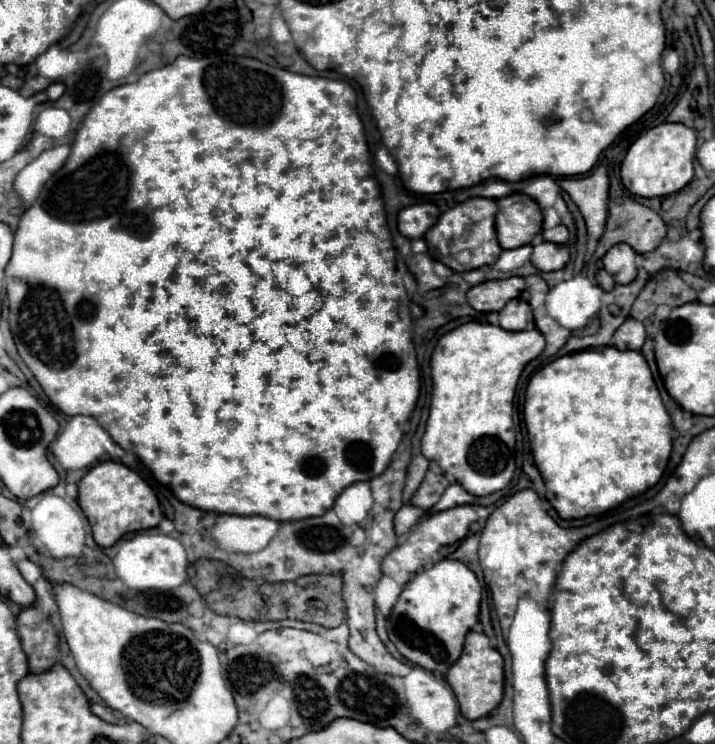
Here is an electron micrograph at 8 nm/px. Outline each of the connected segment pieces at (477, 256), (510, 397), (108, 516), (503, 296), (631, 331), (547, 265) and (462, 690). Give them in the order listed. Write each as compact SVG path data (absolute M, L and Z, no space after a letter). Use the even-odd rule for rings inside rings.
M469 198L455 208L441 214L437 226L425 234L425 242L429 246L429 256L433 260L443 262L455 272L467 272L475 270L487 264L495 264L495 260L501 256L503 248L497 242L495 234L495 214L497 204L489 198Z
M467 322L451 332L447 332L443 338L439 338L435 350L433 350L433 356L431 356L431 378L433 378L433 394L431 394L431 406L429 406L429 420L427 420L427 428L425 428L425 434L423 434L423 440L421 440L421 452L427 460L433 460L441 466L441 470L445 474L451 474L455 476L455 480L473 496L489 496L493 492L499 492L503 490L511 478L513 478L513 472L515 472L515 432L514 425L511 422L511 414L514 411L514 396L515 388L519 381L519 376L525 368L527 362L531 362L533 358L537 358L545 348L545 338L539 330L523 330L523 332L507 332L503 330L501 326L493 326L493 324L481 324L481 322Z
M101 462L89 468L89 472L79 482L79 498L81 510L91 522L93 538L101 548L113 546L123 534L155 528L163 514L159 510L159 502L151 486L133 470L129 470L121 462Z
M519 276L507 280L489 280L469 288L467 302L477 312L499 312L509 300L525 290L525 280Z
M627 318L613 336L613 346L617 350L641 350L645 342L645 328L635 318Z
M543 242L539 246L533 246L531 262L539 272L555 272L569 262L569 250L563 244Z
M469 632L465 636L463 654L447 670L447 682L451 684L465 718L477 720L497 708L503 698L503 658L495 648L489 646L489 638L483 632Z

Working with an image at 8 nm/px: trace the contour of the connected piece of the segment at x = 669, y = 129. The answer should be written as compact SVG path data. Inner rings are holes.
M659 124L647 134L639 136L633 146L627 150L621 162L621 182L623 186L643 198L669 196L685 188L693 178L693 160L695 160L695 132L683 124Z

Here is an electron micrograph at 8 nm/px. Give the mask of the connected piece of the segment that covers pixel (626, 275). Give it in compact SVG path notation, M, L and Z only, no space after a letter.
M617 244L603 256L603 266L617 284L629 284L637 276L635 256L637 254L629 244Z

